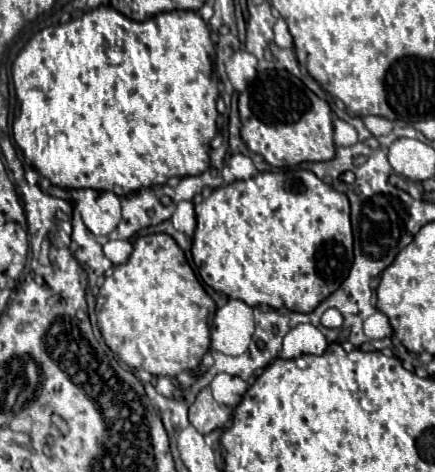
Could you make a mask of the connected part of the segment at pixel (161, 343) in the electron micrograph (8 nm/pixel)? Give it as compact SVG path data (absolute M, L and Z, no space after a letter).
M149 234L133 242L133 254L125 264L115 266L113 274L105 278L97 296L97 326L105 344L127 366L143 368L153 376L175 378L181 372L195 370L209 350L209 332L215 318L215 302L197 280L183 250L169 234Z

